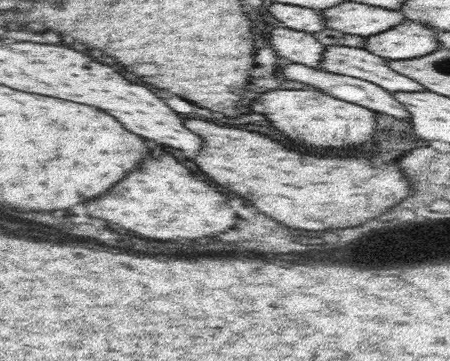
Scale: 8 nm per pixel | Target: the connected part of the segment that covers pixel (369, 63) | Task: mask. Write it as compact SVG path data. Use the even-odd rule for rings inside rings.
M325 46L324 54L321 58L321 66L324 71L330 73L341 74L342 76L356 76L360 80L368 80L378 84L380 88L388 90L388 92L422 92L426 88L422 88L420 84L414 84L414 80L408 80L406 76L400 76L396 72L392 72L384 60L380 60L378 56L362 50L362 48L348 48L348 46Z

